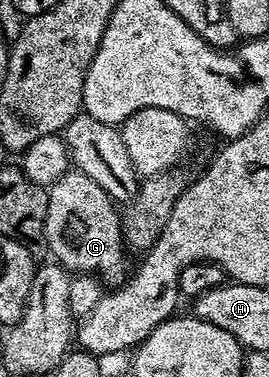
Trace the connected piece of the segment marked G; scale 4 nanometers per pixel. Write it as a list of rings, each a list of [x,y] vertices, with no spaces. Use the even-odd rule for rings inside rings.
[[[70,170],[47,188],[47,212],[43,227],[43,240],[53,251],[53,260],[66,273],[98,272],[101,276],[117,276],[125,268],[121,257],[123,229],[114,201],[91,182],[82,172]]]

